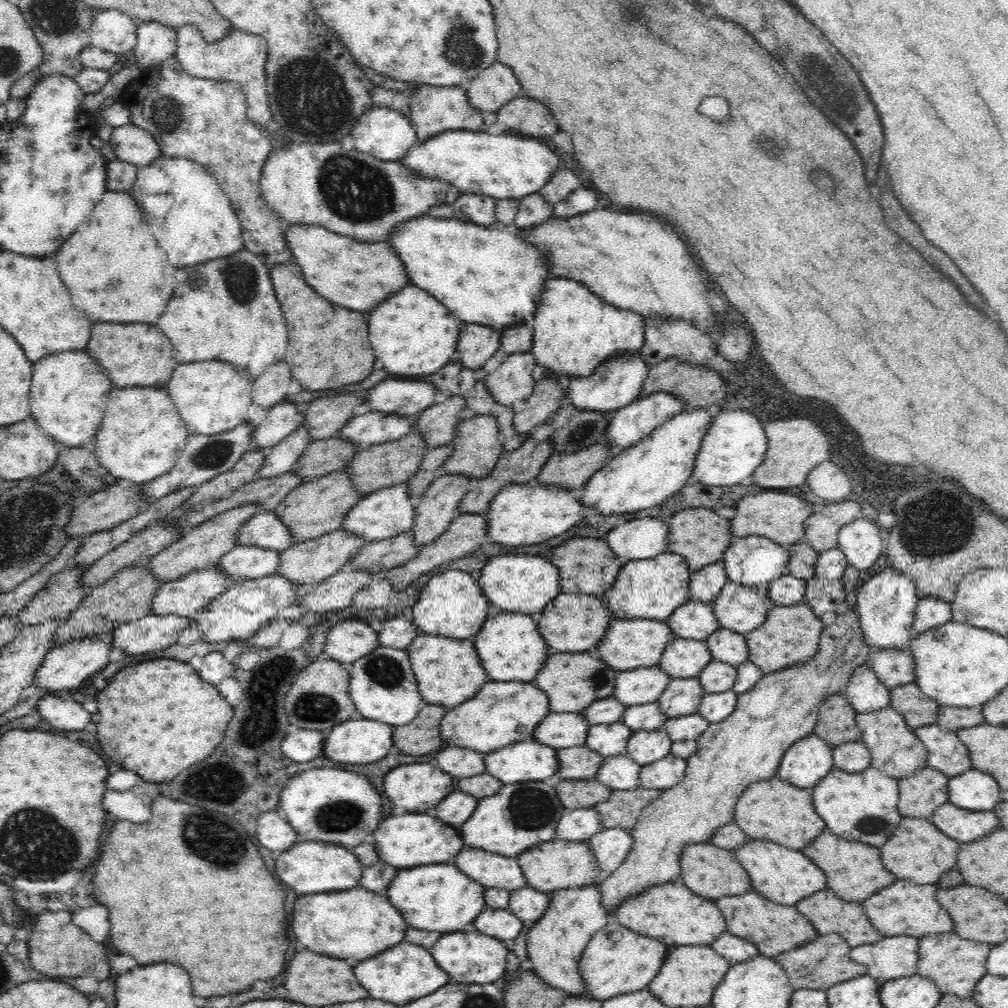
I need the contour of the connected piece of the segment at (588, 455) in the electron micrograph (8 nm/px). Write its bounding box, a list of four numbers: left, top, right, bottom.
[535,442,610,493]

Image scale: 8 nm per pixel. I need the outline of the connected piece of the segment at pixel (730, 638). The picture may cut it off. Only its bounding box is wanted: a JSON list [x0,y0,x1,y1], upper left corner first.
[705,627,749,667]

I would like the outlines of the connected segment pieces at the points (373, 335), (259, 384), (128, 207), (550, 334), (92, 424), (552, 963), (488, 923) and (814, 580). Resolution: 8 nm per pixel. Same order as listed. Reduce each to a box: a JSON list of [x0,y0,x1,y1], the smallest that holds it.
[[368,286,460,378],[251,362,292,409],[56,192,176,324],[531,278,644,377],[30,352,112,446],[527,885,609,995],[472,907,522,942],[804,576,846,617]]

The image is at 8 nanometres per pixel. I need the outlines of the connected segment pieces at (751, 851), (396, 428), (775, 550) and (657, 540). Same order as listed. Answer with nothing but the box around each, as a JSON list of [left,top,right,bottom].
[[734,840,826,904],[338,411,414,449],[721,535,789,586],[602,518,670,561]]

